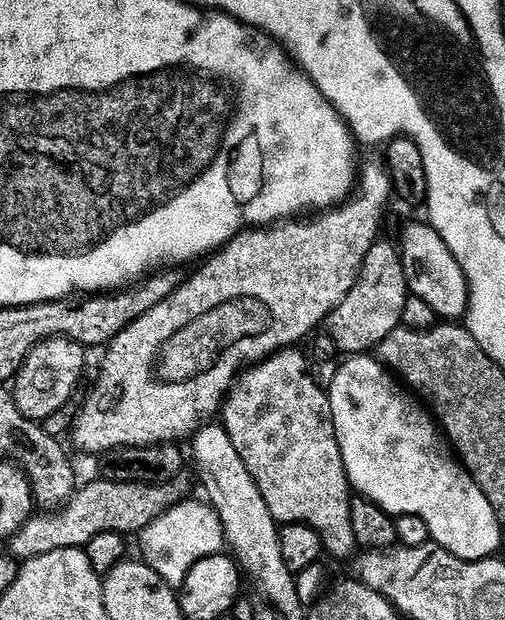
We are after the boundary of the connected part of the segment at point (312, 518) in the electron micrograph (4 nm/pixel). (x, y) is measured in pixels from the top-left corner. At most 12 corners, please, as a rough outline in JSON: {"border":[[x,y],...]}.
{"border":[[286,348],[223,425],[278,524],[358,553],[329,395]]}

